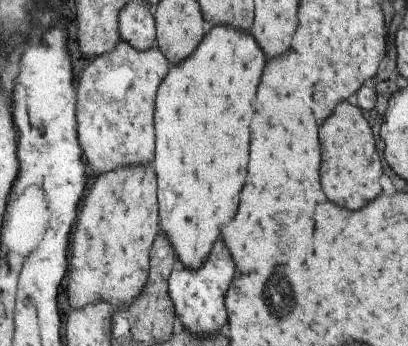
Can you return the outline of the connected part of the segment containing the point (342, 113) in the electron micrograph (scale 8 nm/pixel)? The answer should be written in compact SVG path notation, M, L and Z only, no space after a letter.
M339 103L339 107L335 107L335 111L325 119L323 127L319 127L319 149L321 189L331 203L355 211L381 193L381 161L375 150L371 129L357 107L351 107L349 103Z

